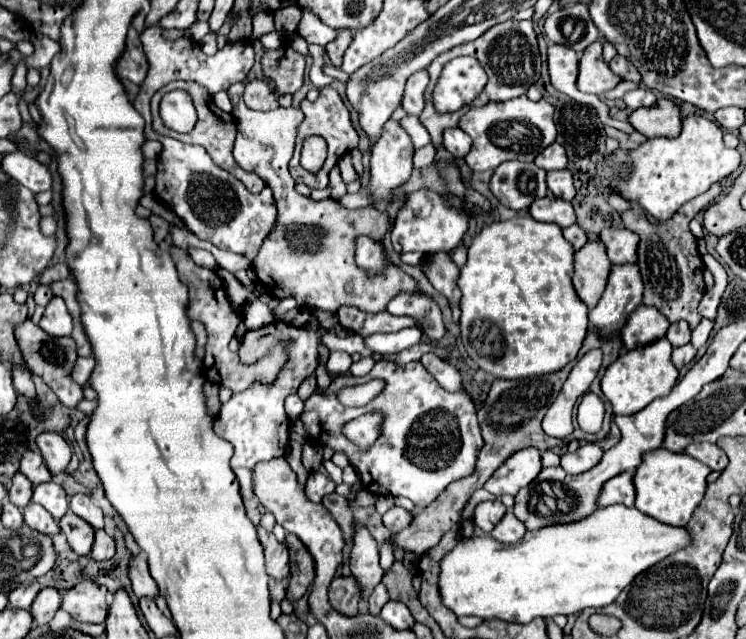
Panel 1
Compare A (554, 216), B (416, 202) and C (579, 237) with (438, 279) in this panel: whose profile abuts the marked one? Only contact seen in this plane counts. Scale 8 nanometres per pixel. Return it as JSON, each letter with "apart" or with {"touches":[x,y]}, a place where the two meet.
{"A":"apart","B":{"touches":[439,251]},"C":"apart"}

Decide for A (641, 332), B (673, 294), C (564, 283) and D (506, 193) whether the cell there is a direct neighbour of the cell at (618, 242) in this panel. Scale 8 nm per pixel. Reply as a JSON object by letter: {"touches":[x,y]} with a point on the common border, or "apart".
{"A":"apart","B":{"touches":[638,242]},"C":"apart","D":"apart"}

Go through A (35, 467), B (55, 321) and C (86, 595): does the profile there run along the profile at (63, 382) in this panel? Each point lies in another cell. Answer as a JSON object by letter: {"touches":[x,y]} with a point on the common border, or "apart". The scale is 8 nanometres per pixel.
{"A":"apart","B":{"touches":[51,334]},"C":"apart"}

